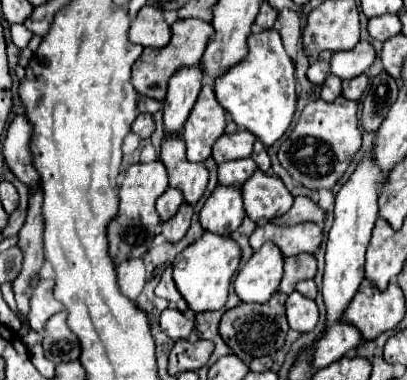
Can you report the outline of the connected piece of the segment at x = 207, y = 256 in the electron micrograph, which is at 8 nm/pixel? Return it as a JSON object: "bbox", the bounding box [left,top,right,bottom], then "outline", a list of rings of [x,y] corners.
{"bbox":[173,231,241,313],"outline":[[[205,231],[195,243],[185,247],[173,261],[173,279],[179,293],[189,303],[189,309],[193,309],[195,313],[221,309],[227,301],[227,291],[239,263],[241,263],[241,247],[227,235]]]}

